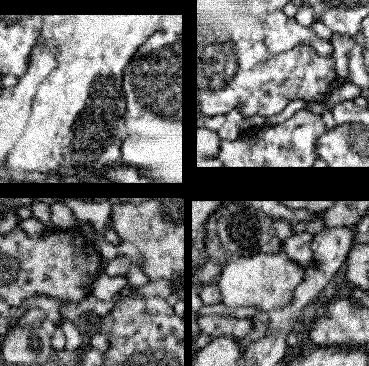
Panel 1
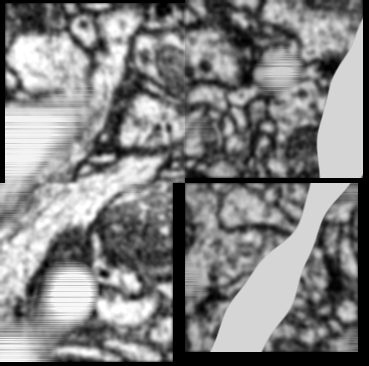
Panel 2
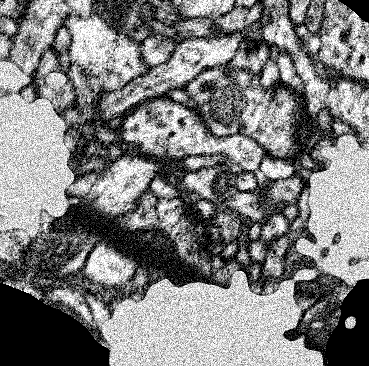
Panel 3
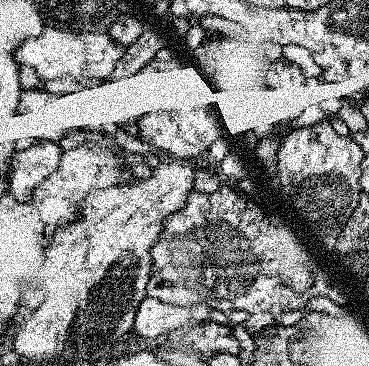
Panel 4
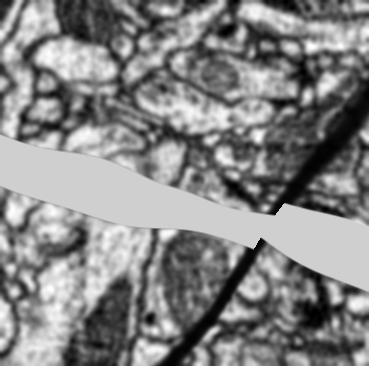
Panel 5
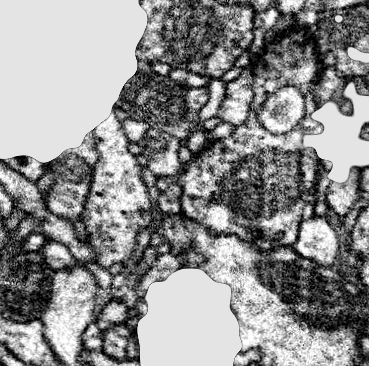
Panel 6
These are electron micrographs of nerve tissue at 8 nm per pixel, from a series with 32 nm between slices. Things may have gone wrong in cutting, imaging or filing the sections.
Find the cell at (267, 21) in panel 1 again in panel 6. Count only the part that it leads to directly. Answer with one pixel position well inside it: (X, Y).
(235, 107)

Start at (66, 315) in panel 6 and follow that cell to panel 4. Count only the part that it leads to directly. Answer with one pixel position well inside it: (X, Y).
(81, 54)

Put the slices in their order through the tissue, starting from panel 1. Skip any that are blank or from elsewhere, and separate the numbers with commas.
1, 2, 3, 4, 5, 6

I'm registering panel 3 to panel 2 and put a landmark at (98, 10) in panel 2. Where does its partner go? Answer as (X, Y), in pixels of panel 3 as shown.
(185, 37)

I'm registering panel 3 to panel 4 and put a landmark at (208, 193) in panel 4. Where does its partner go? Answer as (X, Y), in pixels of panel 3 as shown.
(159, 198)

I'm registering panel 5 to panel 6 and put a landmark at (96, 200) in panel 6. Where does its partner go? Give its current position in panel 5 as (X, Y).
(190, 91)

